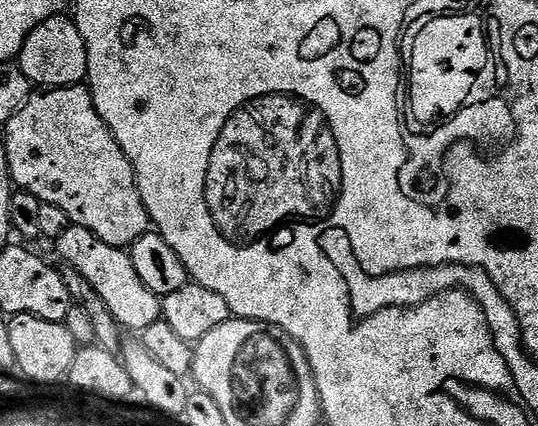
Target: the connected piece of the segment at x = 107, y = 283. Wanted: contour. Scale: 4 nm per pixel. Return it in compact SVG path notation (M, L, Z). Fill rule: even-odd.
M73 224L70 230L66 230L62 238L55 240L54 248L64 259L63 263L67 267L78 270L78 274L82 274L82 278L86 278L86 282L94 286L98 297L109 306L121 329L143 330L154 326L154 322L162 319L161 297L155 296L147 288L146 282L138 278L138 270L134 270L132 257L125 249L115 248L102 242L102 238L98 238L93 232L77 224Z

